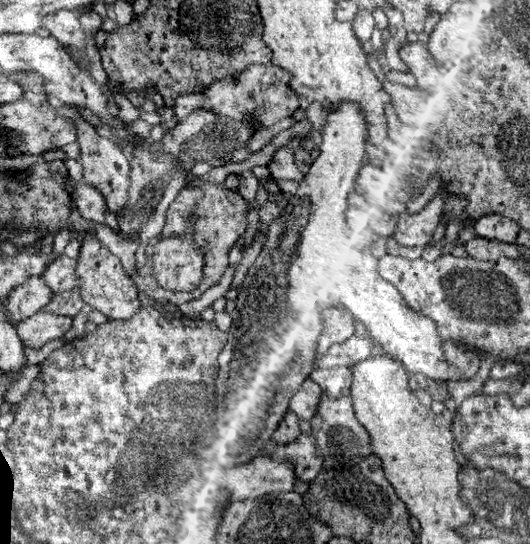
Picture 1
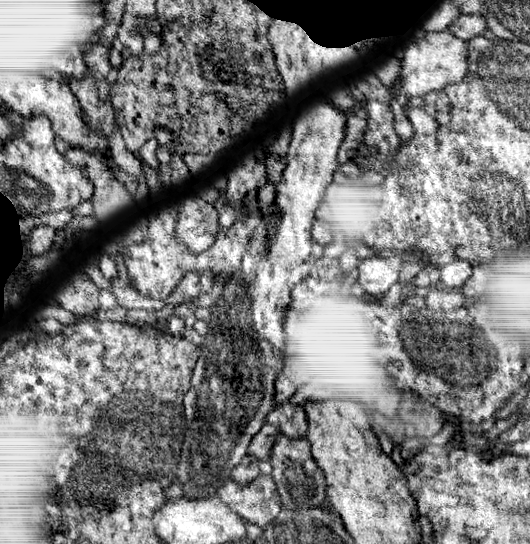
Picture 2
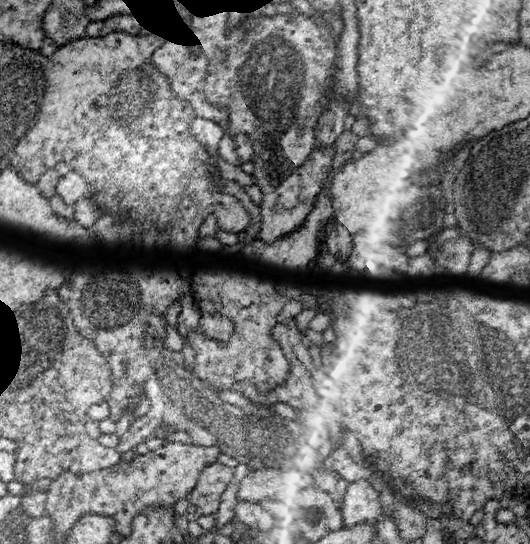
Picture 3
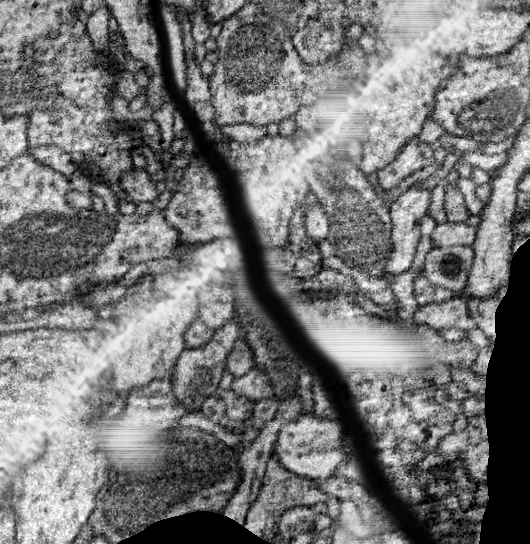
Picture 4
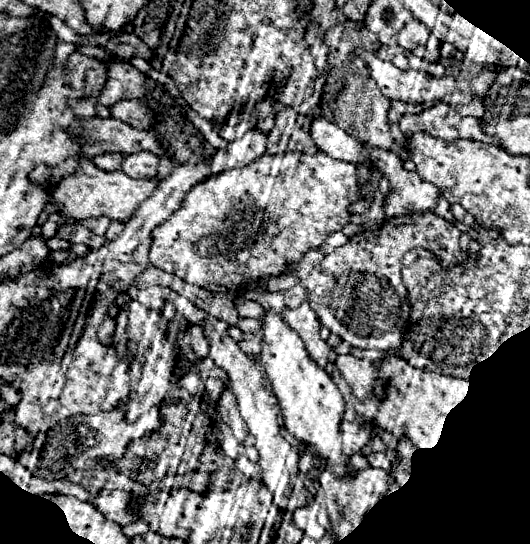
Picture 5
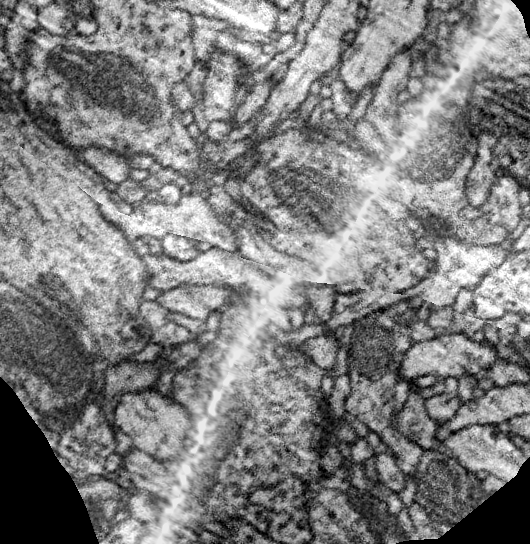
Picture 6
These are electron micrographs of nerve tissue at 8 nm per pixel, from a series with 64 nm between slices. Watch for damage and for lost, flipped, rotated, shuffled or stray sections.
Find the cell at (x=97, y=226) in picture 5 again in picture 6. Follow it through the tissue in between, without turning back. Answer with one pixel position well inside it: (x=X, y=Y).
(x=169, y=193)

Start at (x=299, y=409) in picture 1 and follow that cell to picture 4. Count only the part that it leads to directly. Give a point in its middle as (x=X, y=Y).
(x=240, y=361)

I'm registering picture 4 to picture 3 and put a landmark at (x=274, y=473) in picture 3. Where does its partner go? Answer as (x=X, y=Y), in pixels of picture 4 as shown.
(x=389, y=232)

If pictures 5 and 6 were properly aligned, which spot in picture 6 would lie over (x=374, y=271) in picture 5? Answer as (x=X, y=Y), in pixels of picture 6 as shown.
(x=434, y=181)

